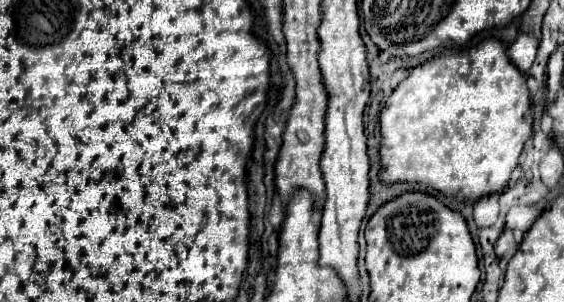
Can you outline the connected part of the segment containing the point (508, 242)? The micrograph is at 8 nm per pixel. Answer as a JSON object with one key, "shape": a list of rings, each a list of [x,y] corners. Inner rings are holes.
{"shape":[[[505,230],[505,232],[499,236],[499,240],[495,242],[495,254],[497,254],[497,258],[501,260],[513,246],[515,246],[513,232],[511,232],[511,230]]]}

